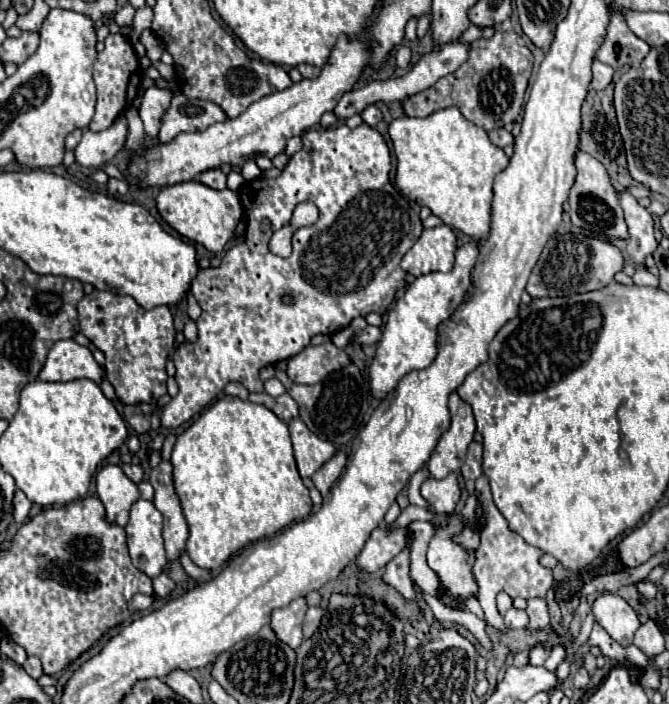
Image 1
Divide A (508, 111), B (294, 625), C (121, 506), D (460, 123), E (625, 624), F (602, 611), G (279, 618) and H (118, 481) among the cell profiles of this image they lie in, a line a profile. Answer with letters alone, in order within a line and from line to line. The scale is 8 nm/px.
A
B G
C H
D
E F

